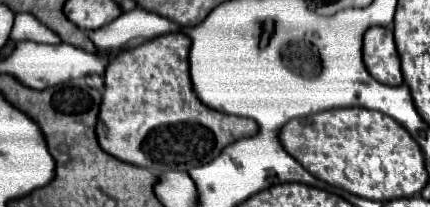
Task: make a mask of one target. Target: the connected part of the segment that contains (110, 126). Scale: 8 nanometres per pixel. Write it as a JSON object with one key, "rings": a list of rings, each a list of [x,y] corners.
{"rings":[[[165,34],[147,40],[141,46],[127,48],[117,58],[113,58],[113,62],[109,62],[109,70],[105,72],[101,114],[97,122],[97,138],[107,154],[135,166],[151,168],[157,174],[171,170],[187,172],[191,168],[209,164],[221,154],[225,146],[233,144],[235,140],[255,136],[259,132],[255,120],[217,112],[197,98],[189,76],[189,48],[191,40],[185,34]]]}

